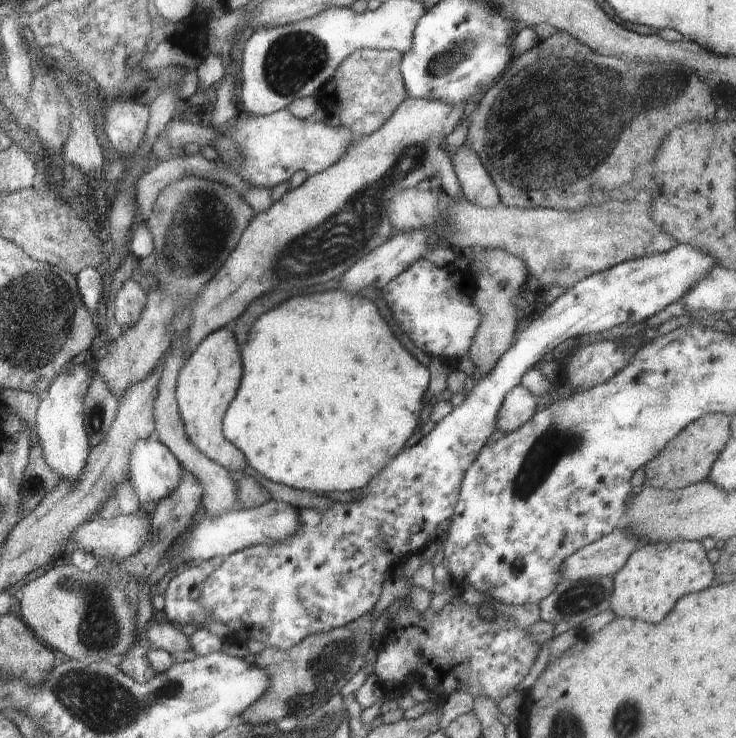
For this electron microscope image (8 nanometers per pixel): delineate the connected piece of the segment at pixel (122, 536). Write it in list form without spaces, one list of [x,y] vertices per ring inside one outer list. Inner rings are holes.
[[[137,512],[132,514],[124,514],[116,516],[112,519],[103,519],[101,516],[96,516],[94,520],[90,520],[84,526],[78,526],[72,530],[69,546],[64,548],[64,556],[71,554],[75,548],[86,548],[90,552],[94,552],[98,558],[113,558],[120,560],[128,558],[132,554],[136,554],[140,548],[148,541],[148,534],[152,530],[152,520],[150,514]]]

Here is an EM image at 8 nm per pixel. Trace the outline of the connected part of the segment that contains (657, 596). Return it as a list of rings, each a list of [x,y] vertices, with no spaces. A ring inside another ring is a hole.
[[[701,541],[660,542],[645,544],[640,550],[632,552],[624,568],[613,576],[611,609],[616,617],[638,618],[658,624],[678,602],[680,596],[690,592],[700,592],[714,584],[715,568],[710,563],[707,550]]]

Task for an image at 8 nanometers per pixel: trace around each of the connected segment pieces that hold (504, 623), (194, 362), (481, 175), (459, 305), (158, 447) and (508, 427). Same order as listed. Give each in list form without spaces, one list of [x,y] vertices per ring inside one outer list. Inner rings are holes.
[[[450,602],[440,610],[440,612],[432,612],[430,607],[428,610],[424,612],[424,614],[420,614],[420,612],[416,612],[414,608],[410,608],[409,606],[404,608],[400,607],[398,612],[394,614],[392,620],[389,623],[387,628],[387,635],[385,639],[385,643],[387,643],[387,647],[378,653],[377,660],[375,662],[374,673],[378,676],[378,680],[380,680],[382,684],[382,689],[384,690],[394,690],[394,689],[405,689],[405,687],[409,687],[410,685],[404,685],[404,680],[406,678],[410,678],[410,676],[419,677],[420,682],[423,683],[424,687],[429,690],[429,693],[433,692],[439,694],[443,700],[445,700],[452,692],[458,690],[466,690],[466,692],[470,692],[473,698],[478,698],[478,696],[486,696],[486,698],[490,698],[490,700],[494,700],[494,702],[498,703],[502,698],[512,694],[515,690],[517,690],[518,686],[520,686],[520,682],[526,678],[528,672],[530,672],[530,668],[534,664],[534,660],[536,660],[538,656],[538,652],[540,652],[540,645],[534,644],[532,640],[530,640],[530,636],[528,636],[528,629],[532,626],[535,627],[536,623],[539,621],[540,617],[540,609],[536,604],[524,604],[524,606],[506,606],[506,604],[499,603],[496,606],[496,611],[494,614],[494,618],[492,620],[482,620],[480,618],[479,608],[469,603],[460,603]]]
[[[231,326],[209,334],[187,357],[180,369],[175,396],[190,442],[231,475],[250,470],[245,456],[222,434],[223,418],[236,396],[243,375],[241,349]]]
[[[466,144],[461,145],[456,154],[452,154],[451,163],[468,202],[480,208],[501,205],[498,189],[474,150],[470,150]]]
[[[426,259],[414,262],[408,270],[381,287],[393,318],[410,340],[431,358],[443,358],[452,365],[469,358],[468,351],[482,320],[482,314],[472,304],[476,289],[470,270],[460,270],[454,265],[436,266]]]
[[[157,430],[150,434],[146,442],[136,444],[130,452],[130,474],[128,477],[142,505],[158,506],[166,496],[170,496],[180,486],[182,474],[184,474],[184,470],[181,468],[181,464],[170,452],[170,449],[160,442]]]
[[[516,385],[506,393],[496,416],[496,427],[508,433],[526,424],[538,411],[538,397],[528,388]]]

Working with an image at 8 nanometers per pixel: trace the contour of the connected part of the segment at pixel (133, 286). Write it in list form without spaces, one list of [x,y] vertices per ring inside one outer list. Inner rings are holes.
[[[133,278],[122,283],[122,287],[115,292],[115,319],[122,328],[122,332],[130,330],[144,312],[147,293]]]

